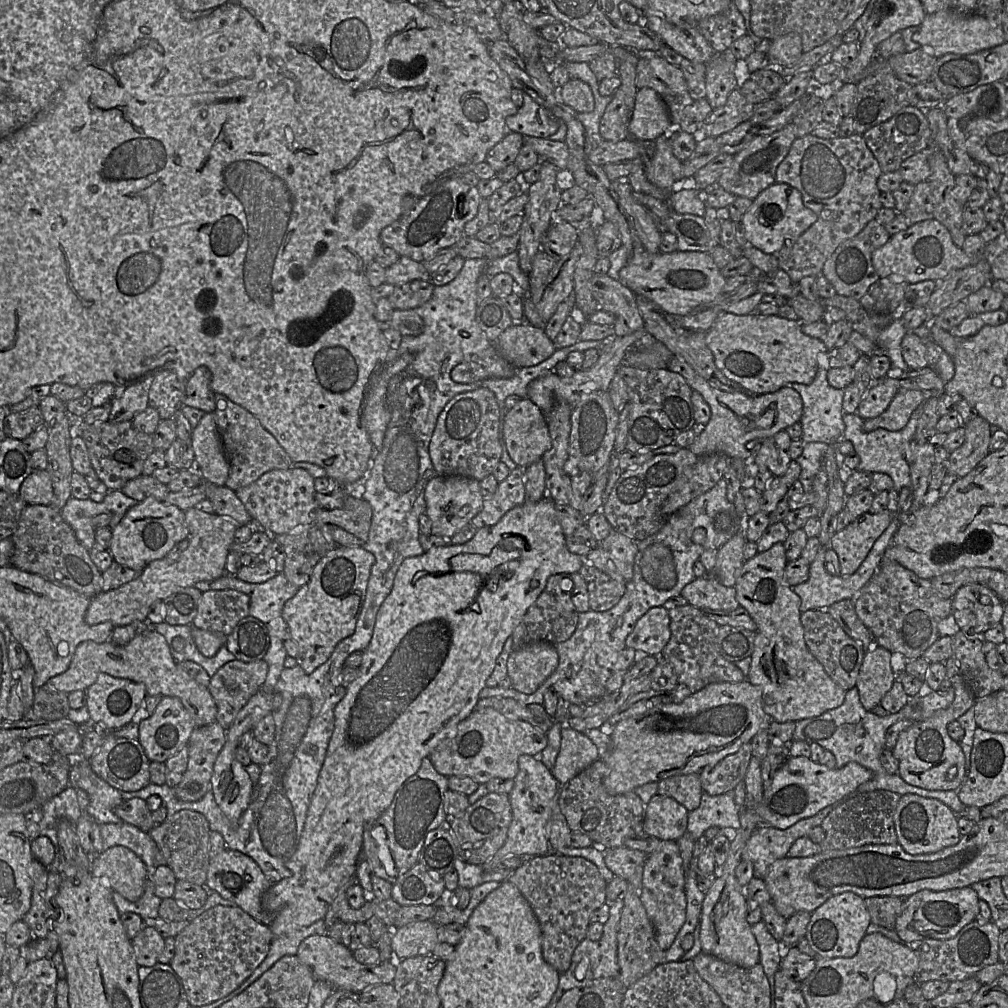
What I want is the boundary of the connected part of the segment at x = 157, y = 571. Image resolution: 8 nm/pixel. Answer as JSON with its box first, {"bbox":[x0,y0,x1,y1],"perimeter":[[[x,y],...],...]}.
{"bbox":[85,508,240,627],"perimeter":[[[189,508],[184,511],[188,528],[188,547],[175,561],[166,558],[150,562],[132,581],[107,592],[101,592],[91,598],[85,613],[85,622],[95,625],[109,621],[115,627],[125,626],[134,621],[145,621],[153,603],[164,600],[179,589],[194,587],[201,581],[213,581],[226,574],[226,558],[232,543],[234,533],[240,524],[219,516]]]}

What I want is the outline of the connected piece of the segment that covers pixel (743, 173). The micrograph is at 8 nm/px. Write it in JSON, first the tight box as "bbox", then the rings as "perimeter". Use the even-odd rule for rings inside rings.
{"bbox":[717,122,797,200],"perimeter":[[[792,122],[771,135],[757,135],[748,145],[734,155],[730,169],[720,176],[717,185],[738,197],[754,200],[761,192],[776,183],[777,168],[786,158],[797,138],[796,127]]]}

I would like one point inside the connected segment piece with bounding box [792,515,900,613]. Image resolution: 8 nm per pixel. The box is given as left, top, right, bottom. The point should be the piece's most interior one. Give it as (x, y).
(821, 590)

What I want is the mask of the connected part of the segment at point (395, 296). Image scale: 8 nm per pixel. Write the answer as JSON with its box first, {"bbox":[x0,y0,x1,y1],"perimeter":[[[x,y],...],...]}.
{"bbox":[388,277,434,310],"perimeter":[[[429,277],[428,279],[413,280],[395,286],[388,299],[394,310],[416,309],[432,297],[434,287]]]}

